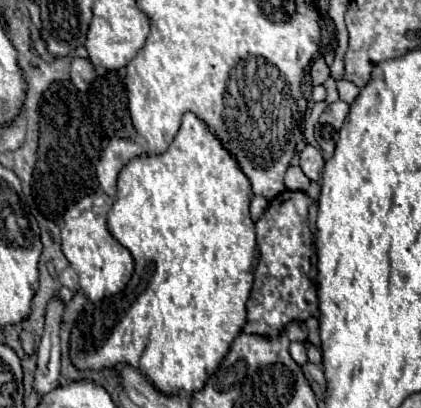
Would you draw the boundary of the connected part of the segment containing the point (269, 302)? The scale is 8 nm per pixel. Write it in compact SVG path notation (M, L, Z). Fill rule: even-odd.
M282 191L274 197L256 221L256 241L260 249L260 261L254 271L254 287L248 307L248 319L244 333L278 337L290 323L306 321L318 307L318 295L310 283L310 255L312 255L312 233L308 229L308 207L312 199L302 191Z

